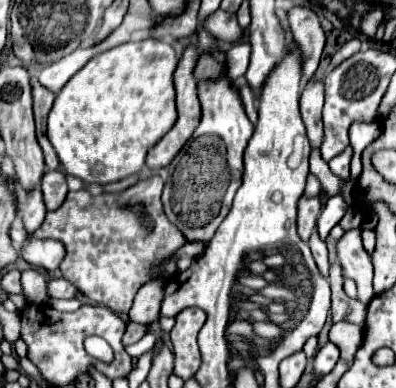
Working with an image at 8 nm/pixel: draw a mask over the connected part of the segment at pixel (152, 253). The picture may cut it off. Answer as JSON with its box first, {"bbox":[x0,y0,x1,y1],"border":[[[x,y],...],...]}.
{"bbox":[34,176,186,310],"border":[[[152,176],[148,180],[140,180],[134,186],[116,192],[116,194],[90,194],[88,190],[76,190],[68,192],[64,204],[46,214],[44,224],[34,232],[38,238],[56,238],[62,240],[66,248],[66,256],[60,264],[62,276],[70,280],[84,296],[88,296],[92,302],[102,304],[106,308],[114,310],[130,310],[130,304],[134,300],[134,294],[140,290],[140,286],[150,278],[150,266],[162,258],[168,258],[176,248],[180,248],[186,238],[170,220],[166,218],[162,210],[162,188],[164,182],[160,176]]]}

